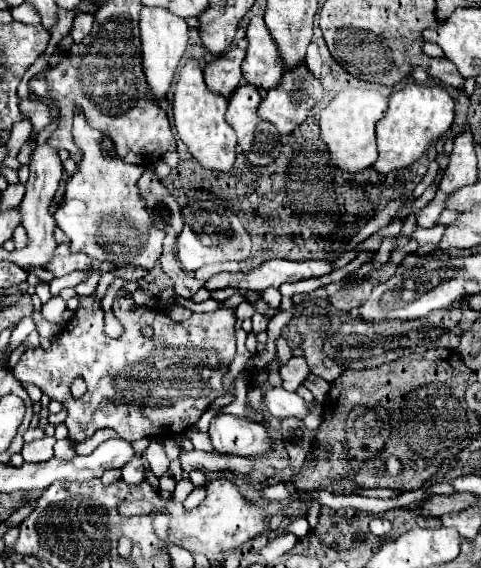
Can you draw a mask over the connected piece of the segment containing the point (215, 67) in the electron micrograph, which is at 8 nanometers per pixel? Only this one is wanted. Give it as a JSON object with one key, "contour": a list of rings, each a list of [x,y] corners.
{"contour":[[[231,48],[217,56],[213,62],[209,62],[203,70],[205,84],[225,98],[231,96],[231,92],[239,86],[243,74],[241,74],[241,62],[245,58],[245,50]]]}

